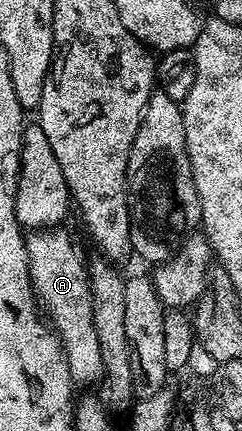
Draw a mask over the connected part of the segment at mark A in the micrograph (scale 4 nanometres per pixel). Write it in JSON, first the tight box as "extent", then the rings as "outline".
{"extent":[26,229,103,384],"outline":[[[34,229],[26,235],[28,269],[34,293],[49,326],[62,341],[66,360],[70,362],[70,378],[75,384],[94,383],[103,378],[100,341],[96,341],[96,325],[92,325],[92,293],[87,264],[82,263],[66,229]]]}

